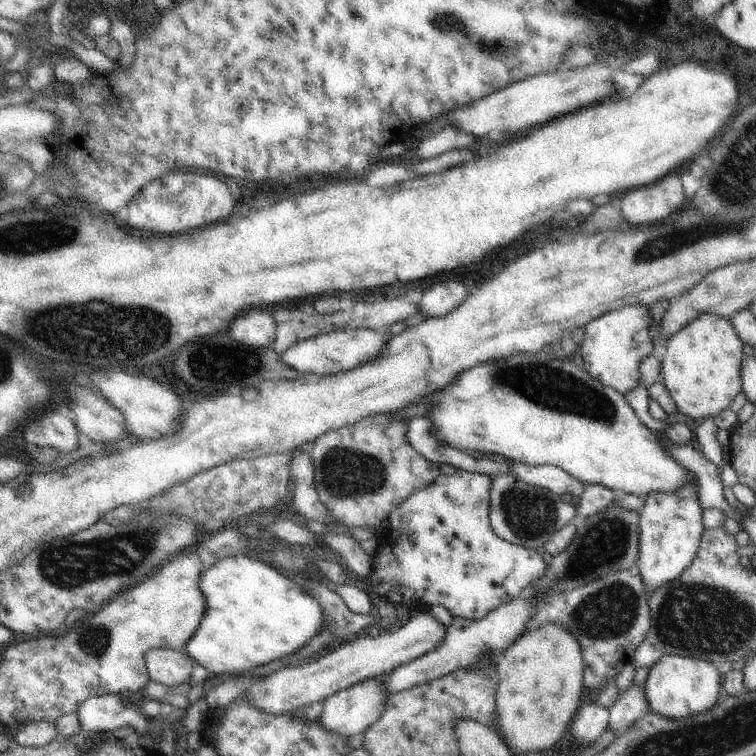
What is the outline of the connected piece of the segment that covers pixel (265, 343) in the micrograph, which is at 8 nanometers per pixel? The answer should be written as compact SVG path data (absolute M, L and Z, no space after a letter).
M250 310L230 324L230 338L254 348L270 348L276 338L276 322L268 310Z

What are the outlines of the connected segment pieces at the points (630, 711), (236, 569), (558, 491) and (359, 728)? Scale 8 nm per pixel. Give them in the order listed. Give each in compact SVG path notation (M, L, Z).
M630 684L630 688L619 696L618 702L609 708L610 728L616 736L625 733L639 718L650 713L650 706L645 694L645 686Z
M236 554L219 560L208 572L200 574L198 588L204 594L206 608L196 634L188 640L183 651L209 674L239 674L269 664L272 660L284 659L298 652L324 630L324 614L318 600L301 589L296 577L259 561L255 555Z
M510 461L510 470L507 474L512 474L517 479L537 487L545 488L562 498L572 495L580 496L585 489L585 483L574 480L568 472L554 465L530 466L526 463Z
M386 675L376 676L376 678L368 678L350 686L350 688L342 689L336 694L329 696L324 701L324 708L318 720L324 726L324 730L340 734L340 736L354 736L360 732L366 732L376 720L380 720L380 716L384 714L386 708L386 700L390 694L386 692Z

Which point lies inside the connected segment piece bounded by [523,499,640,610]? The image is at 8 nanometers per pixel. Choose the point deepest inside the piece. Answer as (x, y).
(608, 542)

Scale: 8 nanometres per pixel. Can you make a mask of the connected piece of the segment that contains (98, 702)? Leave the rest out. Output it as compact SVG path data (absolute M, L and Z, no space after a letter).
M118 694L88 697L77 710L84 732L114 732L124 726L132 726L138 734L148 732L149 720L142 712L126 708Z

